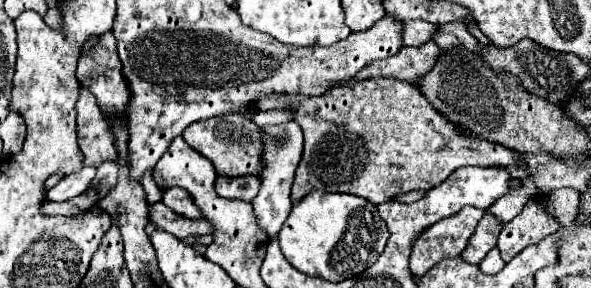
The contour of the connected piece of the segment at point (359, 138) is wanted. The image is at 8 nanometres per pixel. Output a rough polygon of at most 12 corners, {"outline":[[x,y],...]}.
{"outline":[[376,77],[294,109],[292,185],[374,205],[464,165],[532,175],[514,149],[460,135],[418,87]]}

